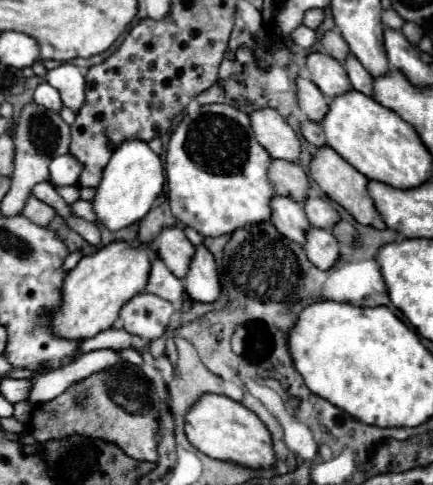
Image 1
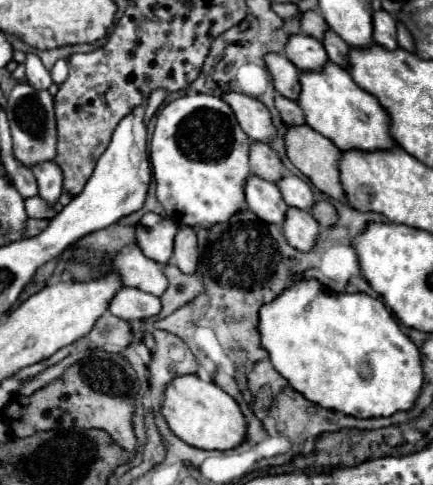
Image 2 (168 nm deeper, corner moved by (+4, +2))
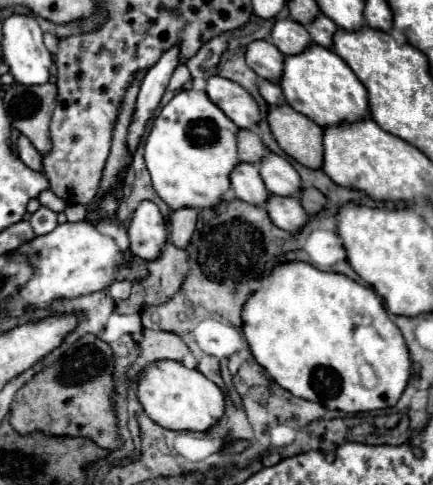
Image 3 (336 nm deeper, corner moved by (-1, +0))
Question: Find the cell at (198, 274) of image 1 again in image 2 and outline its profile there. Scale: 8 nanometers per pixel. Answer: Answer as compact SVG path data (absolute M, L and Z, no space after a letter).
M181 227L175 237L175 253L171 263L181 269L185 275L193 275L199 265L199 249L197 249L197 237L191 227Z

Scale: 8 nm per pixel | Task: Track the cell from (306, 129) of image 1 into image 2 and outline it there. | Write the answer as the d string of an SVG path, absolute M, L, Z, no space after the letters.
M277 95L277 97L275 97L275 107L277 107L277 111L281 113L285 125L289 125L289 127L305 125L305 113L303 113L303 109L301 109L295 101L289 101L289 99Z

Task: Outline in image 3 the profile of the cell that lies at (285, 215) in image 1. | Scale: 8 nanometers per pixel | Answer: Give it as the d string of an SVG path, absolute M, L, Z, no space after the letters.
M240 161L230 173L230 185L238 199L250 201L252 205L262 205L262 201L268 197L268 191L262 185L262 177L258 177L258 167L252 163Z

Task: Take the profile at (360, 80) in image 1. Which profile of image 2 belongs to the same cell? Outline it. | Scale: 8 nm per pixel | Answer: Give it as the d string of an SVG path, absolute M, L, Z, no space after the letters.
M327 31L323 39L323 47L329 55L329 61L333 61L343 69L349 69L349 45L339 35L335 35L333 31Z

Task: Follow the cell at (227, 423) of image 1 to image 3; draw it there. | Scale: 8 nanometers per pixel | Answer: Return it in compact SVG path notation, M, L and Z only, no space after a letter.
M162 359L162 361L154 361L154 363L146 365L136 383L136 395L138 395L138 401L140 401L142 409L146 411L146 415L154 423L158 423L166 429L172 429L172 431L208 431L224 413L224 393L210 379L206 379L200 371L188 369L178 361Z

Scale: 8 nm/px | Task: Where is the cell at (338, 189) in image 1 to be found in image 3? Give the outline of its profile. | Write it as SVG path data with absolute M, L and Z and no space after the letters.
M270 105L268 125L286 155L310 169L322 167L322 129L314 121L290 105Z

